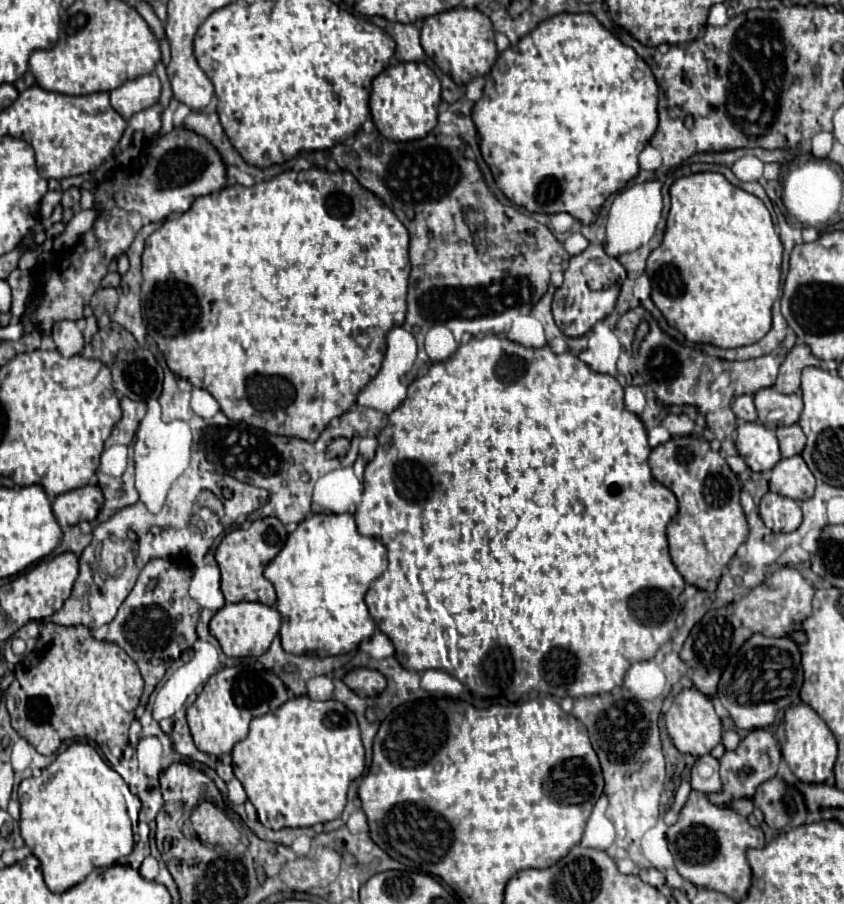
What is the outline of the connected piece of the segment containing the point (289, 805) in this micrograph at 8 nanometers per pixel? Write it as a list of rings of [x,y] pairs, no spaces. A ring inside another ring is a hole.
[[[307,696],[291,698],[283,706],[251,720],[249,736],[233,748],[233,772],[245,786],[249,802],[255,806],[259,820],[271,828],[305,828],[335,820],[347,804],[351,780],[365,770],[365,750],[359,736],[355,714],[337,700],[317,702]]]

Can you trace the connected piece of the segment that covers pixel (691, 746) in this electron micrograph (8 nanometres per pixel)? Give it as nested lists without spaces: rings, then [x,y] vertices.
[[[685,688],[673,698],[671,708],[665,712],[665,724],[667,724],[667,732],[673,744],[677,746],[677,750],[683,754],[691,754],[695,758],[709,754],[721,742],[721,734],[723,734],[721,720],[711,700],[697,688]]]

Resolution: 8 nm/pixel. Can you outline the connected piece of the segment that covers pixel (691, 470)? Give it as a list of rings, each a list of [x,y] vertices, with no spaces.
[[[675,436],[669,442],[657,446],[651,450],[649,456],[649,466],[653,470],[653,476],[667,486],[677,498],[679,498],[679,514],[671,520],[667,528],[667,538],[669,538],[669,552],[675,568],[679,574],[693,586],[713,592],[717,588],[721,570],[729,564],[729,560],[735,556],[735,550],[739,548],[741,542],[747,538],[747,520],[743,514],[743,508],[739,504],[739,480],[731,472],[729,464],[725,462],[721,452],[711,450],[709,442],[703,438],[693,438],[693,436]]]

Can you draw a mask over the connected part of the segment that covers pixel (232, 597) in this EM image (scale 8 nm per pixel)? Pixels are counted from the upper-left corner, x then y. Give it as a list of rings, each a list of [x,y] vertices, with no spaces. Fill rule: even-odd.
[[[277,518],[255,520],[249,528],[245,530],[237,528],[221,540],[215,558],[221,568],[221,590],[227,602],[247,600],[247,602],[261,602],[267,606],[275,606],[275,588],[263,576],[263,570],[265,564],[269,564],[285,546],[285,540],[287,540],[287,530]]]

